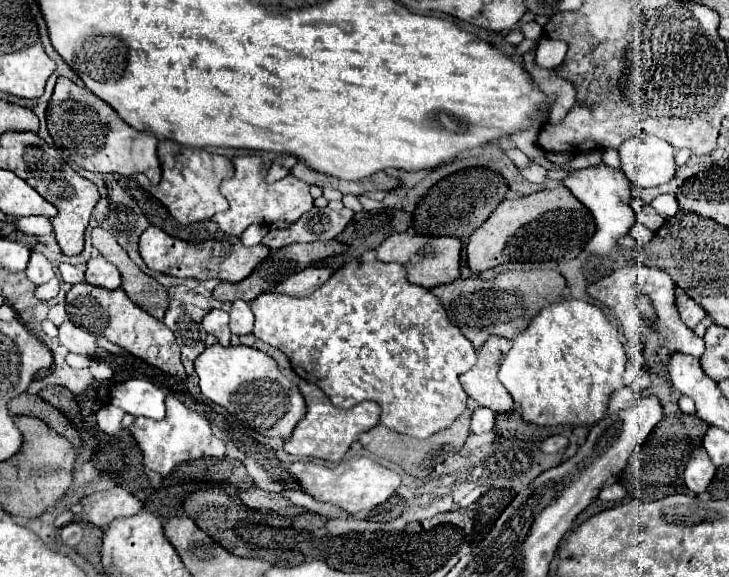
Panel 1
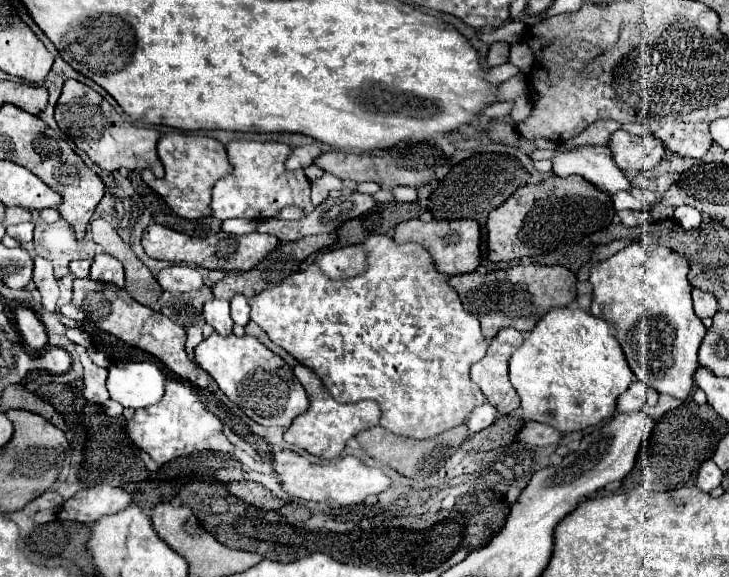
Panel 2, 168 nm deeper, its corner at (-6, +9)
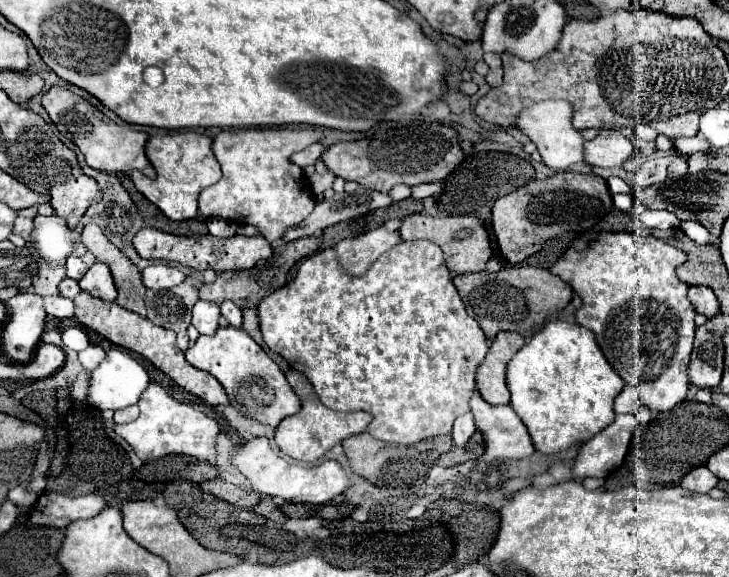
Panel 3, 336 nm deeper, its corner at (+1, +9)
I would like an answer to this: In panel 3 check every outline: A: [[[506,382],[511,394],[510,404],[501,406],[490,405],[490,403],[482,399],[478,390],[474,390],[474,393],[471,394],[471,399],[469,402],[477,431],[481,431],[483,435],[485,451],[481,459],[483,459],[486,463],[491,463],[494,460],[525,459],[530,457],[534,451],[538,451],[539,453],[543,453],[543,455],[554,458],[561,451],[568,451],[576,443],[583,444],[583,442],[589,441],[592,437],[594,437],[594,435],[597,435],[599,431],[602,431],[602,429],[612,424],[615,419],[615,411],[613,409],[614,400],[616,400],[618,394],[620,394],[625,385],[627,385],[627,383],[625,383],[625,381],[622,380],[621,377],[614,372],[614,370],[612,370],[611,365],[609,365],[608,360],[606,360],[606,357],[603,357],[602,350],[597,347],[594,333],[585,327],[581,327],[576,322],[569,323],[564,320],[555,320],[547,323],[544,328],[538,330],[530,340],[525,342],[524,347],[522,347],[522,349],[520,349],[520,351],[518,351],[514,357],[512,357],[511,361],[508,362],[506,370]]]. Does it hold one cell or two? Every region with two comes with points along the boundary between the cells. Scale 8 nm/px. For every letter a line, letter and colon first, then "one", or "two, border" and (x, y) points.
A: two, border (510, 404), (527, 429), (535, 450)

